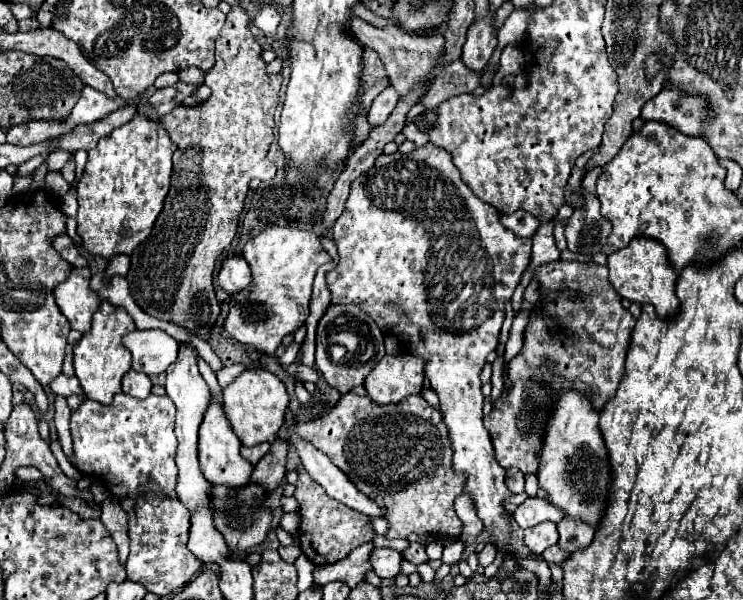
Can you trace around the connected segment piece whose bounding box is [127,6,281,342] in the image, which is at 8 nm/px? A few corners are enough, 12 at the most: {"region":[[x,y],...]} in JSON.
{"region":[[235,6],[211,96],[161,118],[171,190],[127,282],[211,340],[213,270],[267,152],[281,76]]}

